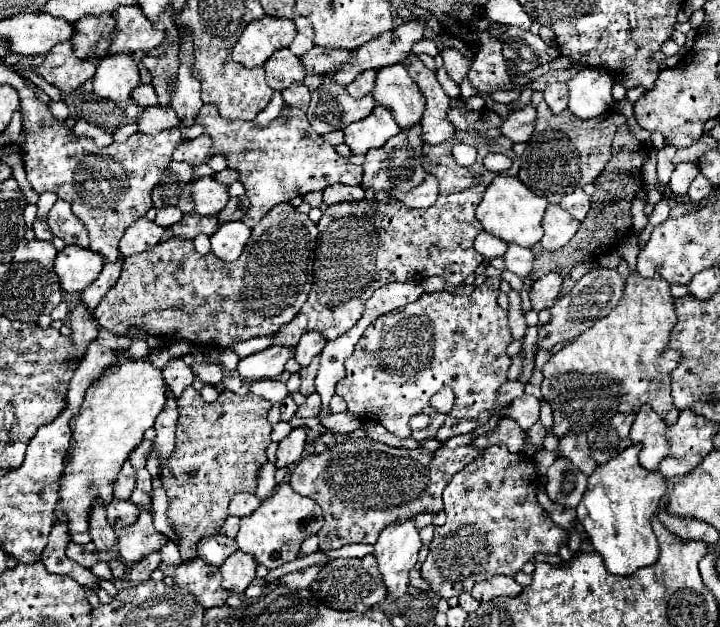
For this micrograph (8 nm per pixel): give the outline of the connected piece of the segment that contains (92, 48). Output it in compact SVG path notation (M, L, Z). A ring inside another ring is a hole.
M103 14L99 18L85 16L83 20L75 22L73 24L75 34L71 38L73 54L77 58L89 58L93 54L103 54L109 44L109 36L105 38L105 34L111 34L113 26L115 26L115 20L111 14Z

